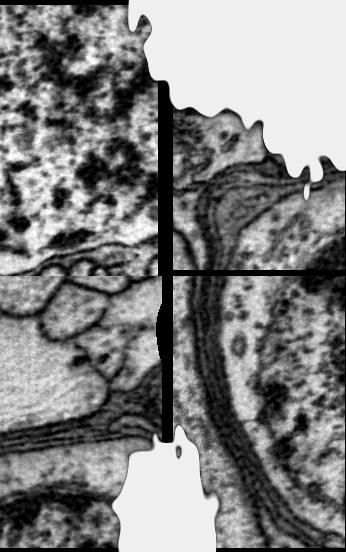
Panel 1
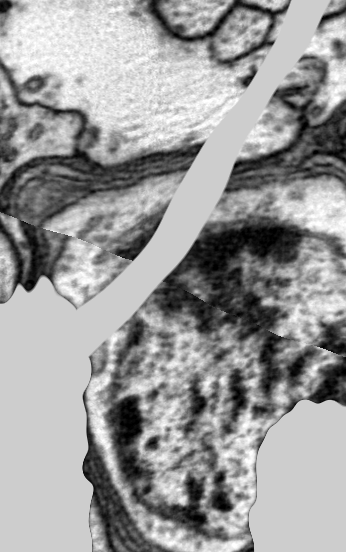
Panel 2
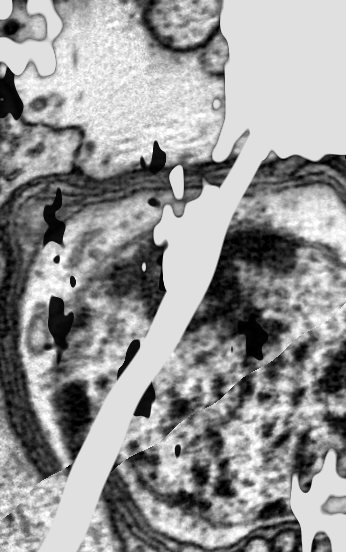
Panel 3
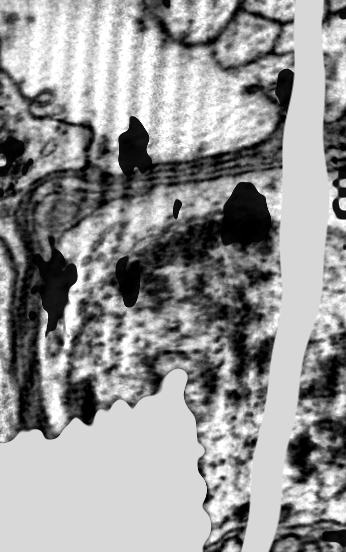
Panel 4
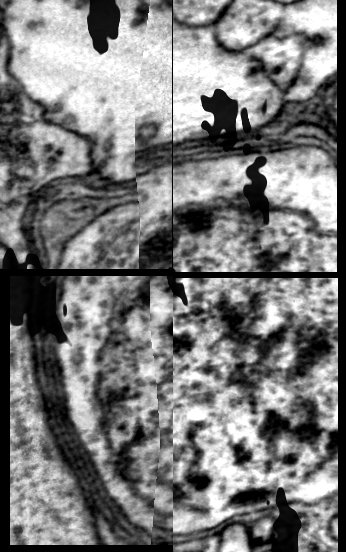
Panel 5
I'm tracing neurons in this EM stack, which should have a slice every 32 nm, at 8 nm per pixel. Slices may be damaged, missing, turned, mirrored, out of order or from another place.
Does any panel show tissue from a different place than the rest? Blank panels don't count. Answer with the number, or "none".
none

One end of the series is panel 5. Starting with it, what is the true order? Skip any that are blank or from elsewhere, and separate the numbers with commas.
5, 1, 4, 2, 3

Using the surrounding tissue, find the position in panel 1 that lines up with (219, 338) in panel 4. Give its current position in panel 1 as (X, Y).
(38, 67)

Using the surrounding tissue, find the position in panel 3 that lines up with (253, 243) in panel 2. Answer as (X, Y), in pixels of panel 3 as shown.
(246, 251)

